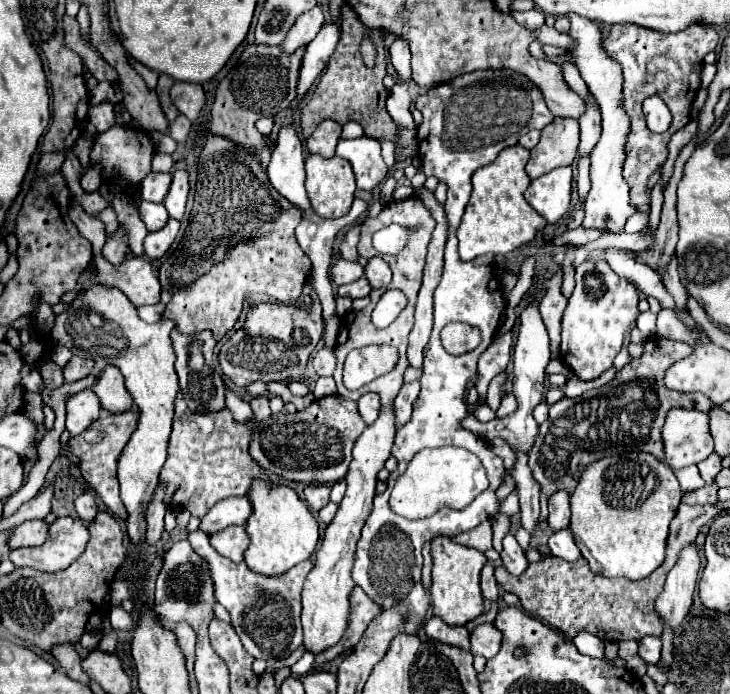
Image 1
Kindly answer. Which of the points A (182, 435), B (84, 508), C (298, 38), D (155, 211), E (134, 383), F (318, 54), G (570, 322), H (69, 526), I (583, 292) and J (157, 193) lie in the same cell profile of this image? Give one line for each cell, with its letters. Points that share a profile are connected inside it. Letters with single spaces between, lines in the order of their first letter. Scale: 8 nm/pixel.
A
B
C
D
E
F
G I
H
J

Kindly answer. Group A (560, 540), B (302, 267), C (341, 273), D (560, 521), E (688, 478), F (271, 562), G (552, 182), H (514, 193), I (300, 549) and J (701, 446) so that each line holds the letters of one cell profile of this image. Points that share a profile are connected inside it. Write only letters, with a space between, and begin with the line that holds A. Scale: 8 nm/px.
A
B
C
D
E
F I
G
H
J

